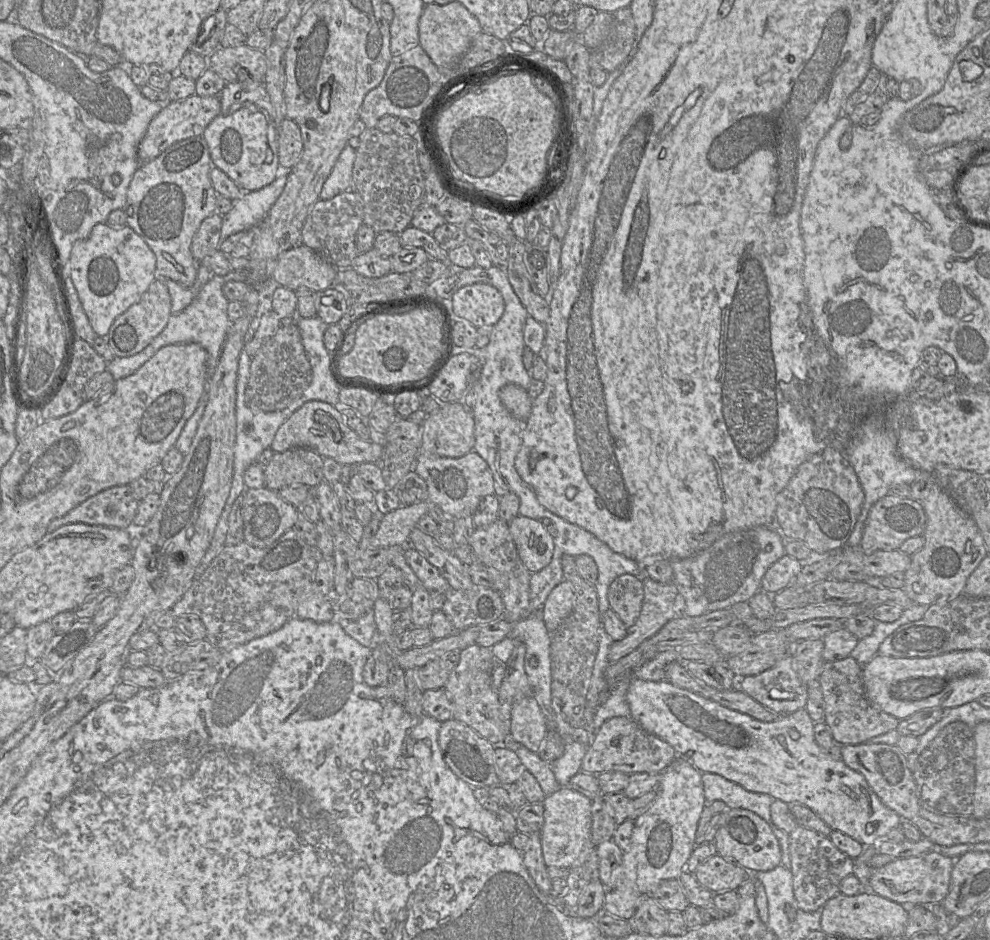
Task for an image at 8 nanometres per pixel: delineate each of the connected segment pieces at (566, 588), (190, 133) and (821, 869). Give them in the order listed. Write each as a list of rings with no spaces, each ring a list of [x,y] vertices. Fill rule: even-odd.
[[[565,579],[559,583],[546,599],[543,621],[550,633],[557,631],[571,615],[574,606],[574,588]]]
[[[194,94],[186,99],[164,103],[163,108],[149,123],[138,148],[140,163],[150,161],[176,142],[203,135],[206,127],[220,114],[219,95],[202,97]]]
[[[800,825],[789,834],[789,853],[794,896],[805,912],[822,909],[828,900],[840,893],[842,879],[853,874],[854,859],[840,851],[829,837]]]

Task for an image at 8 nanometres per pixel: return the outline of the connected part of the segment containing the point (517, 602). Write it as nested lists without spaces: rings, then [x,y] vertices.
[[[497,519],[491,525],[476,528],[471,535],[468,544],[478,557],[478,561],[505,574],[508,586],[501,592],[505,606],[504,618],[510,623],[527,617],[530,612],[530,580],[532,573],[523,564],[514,539],[509,529],[509,522]]]

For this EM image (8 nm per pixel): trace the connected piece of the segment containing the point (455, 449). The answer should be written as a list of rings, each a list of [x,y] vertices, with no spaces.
[[[462,401],[442,404],[439,411],[428,414],[421,425],[421,453],[431,456],[459,458],[474,451],[474,419]]]

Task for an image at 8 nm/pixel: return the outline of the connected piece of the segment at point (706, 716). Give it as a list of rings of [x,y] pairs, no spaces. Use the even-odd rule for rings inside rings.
[[[632,677],[630,681],[626,699],[631,711],[631,718],[640,727],[670,744],[679,756],[689,760],[701,773],[718,774],[729,781],[739,784],[748,791],[768,794],[774,799],[779,799],[788,805],[795,802],[801,803],[817,814],[832,830],[841,831],[862,845],[873,845],[876,839],[886,836],[891,829],[899,827],[901,824],[900,815],[882,803],[862,774],[849,768],[843,760],[833,759],[828,752],[823,751],[819,747],[814,738],[814,722],[811,720],[805,708],[793,713],[780,715],[780,717],[773,722],[762,722],[749,715],[728,709],[688,690],[676,687],[666,680],[648,681],[635,677]]]

